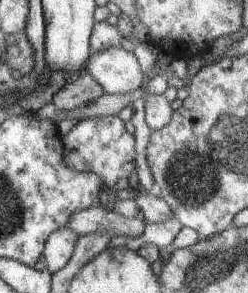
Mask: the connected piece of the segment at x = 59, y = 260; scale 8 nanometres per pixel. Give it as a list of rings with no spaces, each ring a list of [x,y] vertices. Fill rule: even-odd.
[[[69,228],[58,229],[49,236],[49,240],[45,242],[45,256],[42,261],[50,274],[57,273],[69,264],[77,240],[78,235]]]

